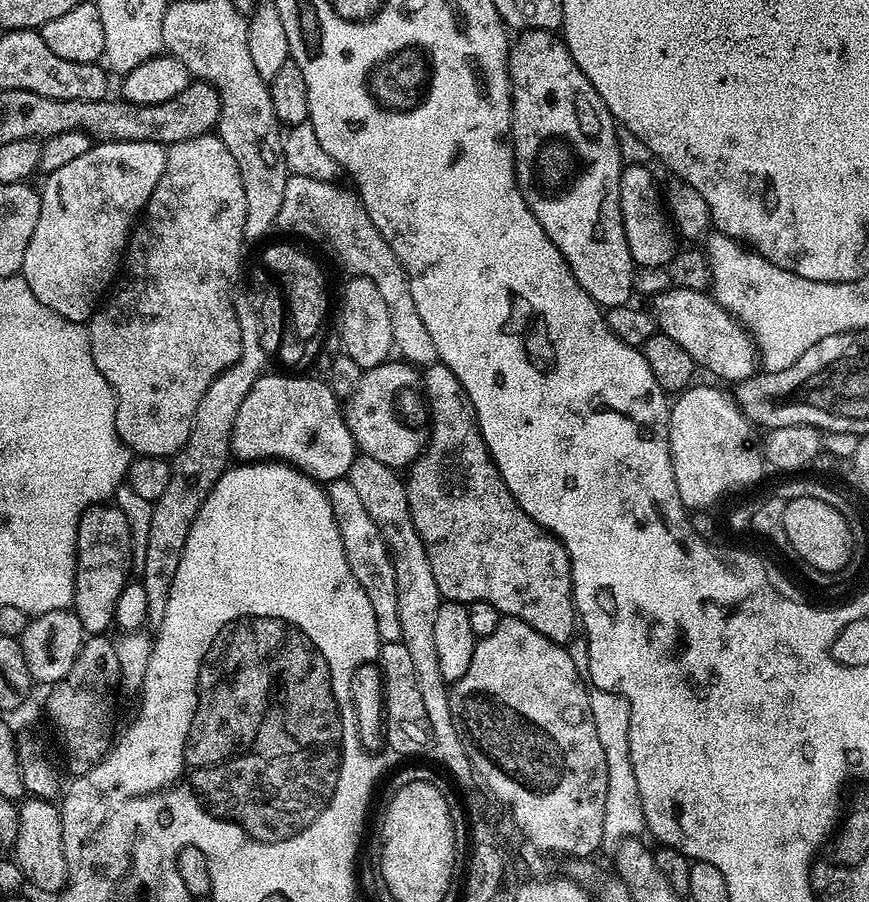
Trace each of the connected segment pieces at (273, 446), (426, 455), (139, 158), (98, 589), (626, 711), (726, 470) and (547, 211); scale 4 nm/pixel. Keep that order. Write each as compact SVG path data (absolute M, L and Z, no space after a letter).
M265 374L258 378L258 382L254 382L254 386L250 386L250 394L246 394L246 402L238 406L238 418L234 418L231 455L240 462L279 460L306 473L317 482L345 479L350 466L356 461L358 449L348 430L348 423L344 420L341 401L327 379L296 376L300 374L284 375L288 376Z
M429 364L422 372L422 387L430 417L430 439L414 461L416 494L414 490L410 507L441 597L457 604L490 602L501 617L526 622L538 634L567 645L572 631L575 628L577 631L578 617L572 602L572 563L566 550L552 533L539 528L514 502L482 438L474 406L456 375L444 364Z
M149 140L96 142L86 154L78 154L67 166L43 177L44 188L39 189L38 226L34 226L30 246L26 246L26 258L20 267L27 286L34 290L34 298L38 298L42 306L70 322L87 325L105 295L104 287L111 280L113 283L121 271L132 230L166 170L167 157L165 145Z
M112 502L95 504L94 506L87 508L78 522L78 534L76 535L76 577L74 578L74 598L72 599L72 608L75 611L76 617L78 617L78 619L82 622L85 633L104 634L109 631L107 629L108 627L113 627L116 618L116 607L118 606L118 594L122 594L122 590L130 583L128 567L132 564L132 555L134 555L134 549L132 546L132 531L126 522L126 514L122 514L122 510L117 508L115 503Z
M592 690L588 697L590 714L594 714L594 730L598 730L598 742L602 742L602 751L606 753L604 838L609 845L615 846L622 840L639 837L645 831L642 794L638 794L638 778L634 778L634 766L630 766L630 706L628 699L617 692Z
M698 384L685 388L671 401L668 446L678 498L689 510L708 510L723 492L758 483L766 465L763 451L752 441L754 425L735 399L720 388Z
M530 30L529 32L521 31L517 36L520 37L517 40L515 37L508 49L508 77L512 83L512 134L510 139L512 141L512 156L516 160L516 184L520 188L526 206L530 206L534 218L538 218L538 222L542 222L542 230L546 230L550 242L554 242L554 246L558 246L562 258L566 258L568 268L574 274L578 286L582 286L582 290L586 290L586 294L590 294L590 298L594 298L594 302L599 304L601 309L607 310L614 306L622 306L629 303L634 296L632 290L634 265L630 246L626 246L626 230L622 226L622 210L620 209L622 161L616 141L618 125L609 114L608 107L602 102L602 98L594 90L594 86L590 86L586 74L582 74L582 70L574 62L568 45L556 32Z

